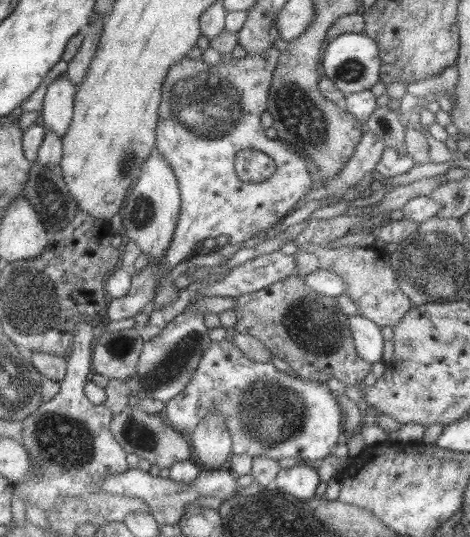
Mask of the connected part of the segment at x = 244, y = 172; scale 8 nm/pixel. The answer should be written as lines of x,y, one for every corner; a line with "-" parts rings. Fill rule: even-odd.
242,149
234,157
234,172
240,181
257,184
275,173
274,161
255,149

